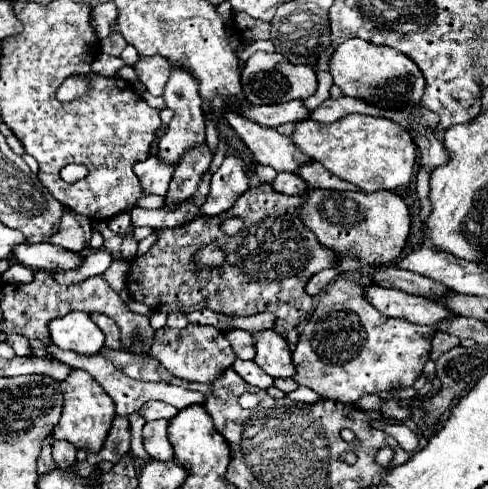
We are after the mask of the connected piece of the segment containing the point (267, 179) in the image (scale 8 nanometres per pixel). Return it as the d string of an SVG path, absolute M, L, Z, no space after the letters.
M254 164L254 172L256 172L256 176L260 178L260 182L262 184L272 184L274 182L274 178L278 176L278 172L274 170L274 168L270 168L270 166L262 166L262 164Z

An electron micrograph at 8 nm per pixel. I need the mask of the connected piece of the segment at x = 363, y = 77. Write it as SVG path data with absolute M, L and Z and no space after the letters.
M362 38L346 40L334 50L330 58L330 74L344 96L364 98L382 108L400 108L410 102L420 102L426 88L424 74L406 54L390 46L374 46Z

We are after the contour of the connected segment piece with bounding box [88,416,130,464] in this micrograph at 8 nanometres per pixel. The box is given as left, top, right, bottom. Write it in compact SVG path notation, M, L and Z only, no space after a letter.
M118 416L110 428L110 434L106 438L106 446L100 450L100 454L88 454L88 460L92 464L98 464L100 460L118 462L120 456L130 452L130 422L124 416Z

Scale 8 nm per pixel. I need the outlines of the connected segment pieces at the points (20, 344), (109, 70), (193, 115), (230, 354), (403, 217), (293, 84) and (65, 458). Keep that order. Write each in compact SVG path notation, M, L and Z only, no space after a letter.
M10 334L6 338L6 342L16 350L16 356L30 356L32 354L32 348L30 348L28 338L22 336L22 334Z
M100 54L94 62L92 62L92 72L90 74L98 74L98 76L116 76L118 68L122 68L124 62L120 58L108 56L108 54Z
M174 68L170 74L170 80L166 84L166 92L164 92L164 102L166 106L174 112L174 118L170 122L168 132L160 138L158 144L158 158L164 160L166 164L178 164L180 158L196 148L202 146L206 142L206 124L204 124L204 112L202 112L202 100L198 96L198 82L194 80L194 76L190 76L190 72L182 70L182 68Z
M188 324L184 330L174 330L164 326L156 330L150 352L152 352L152 358L160 360L160 364L174 376L188 382L204 382L204 384L212 384L224 370L232 368L236 360L236 354L230 342L226 340L224 332L218 330L216 326Z
M310 190L300 208L302 222L316 234L318 242L334 252L354 256L366 264L394 262L410 232L410 210L406 202L394 192L338 192L338 190Z
M256 52L242 70L242 90L250 104L282 104L290 100L304 100L316 92L316 72L312 66L290 64L282 54Z
M56 440L52 444L52 454L54 454L54 460L58 464L58 468L66 470L66 472L72 472L76 466L76 446L72 446L70 442L66 440Z

